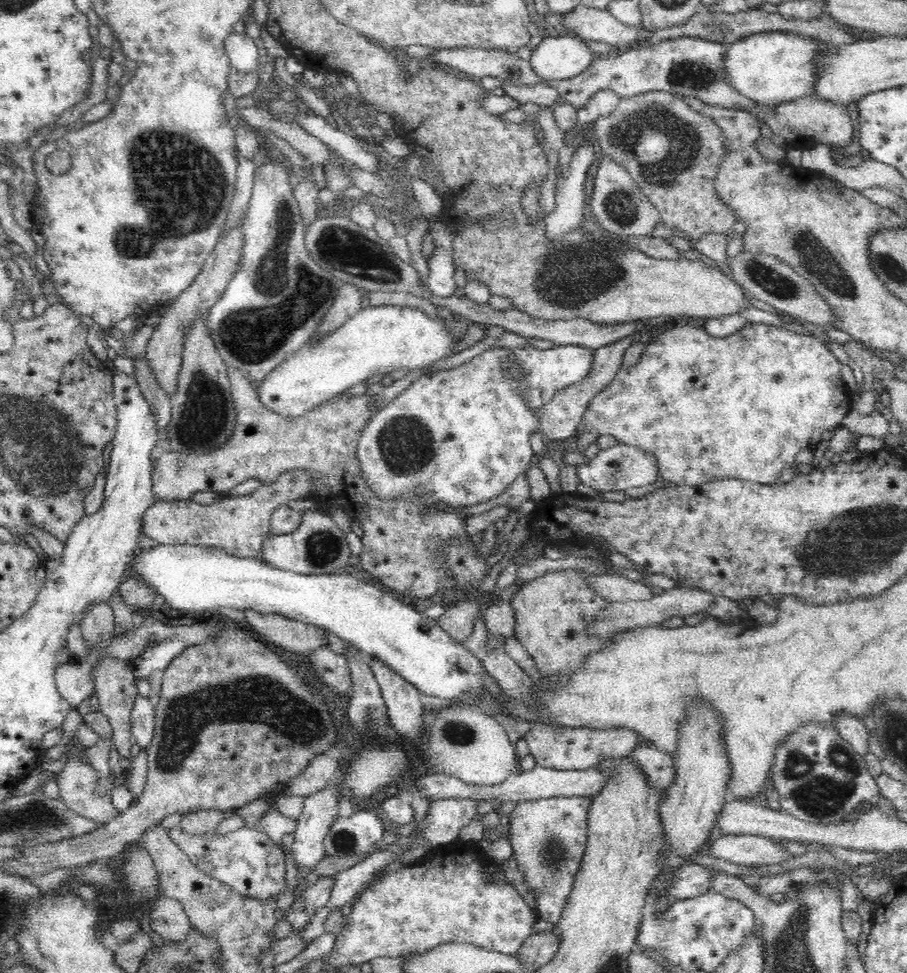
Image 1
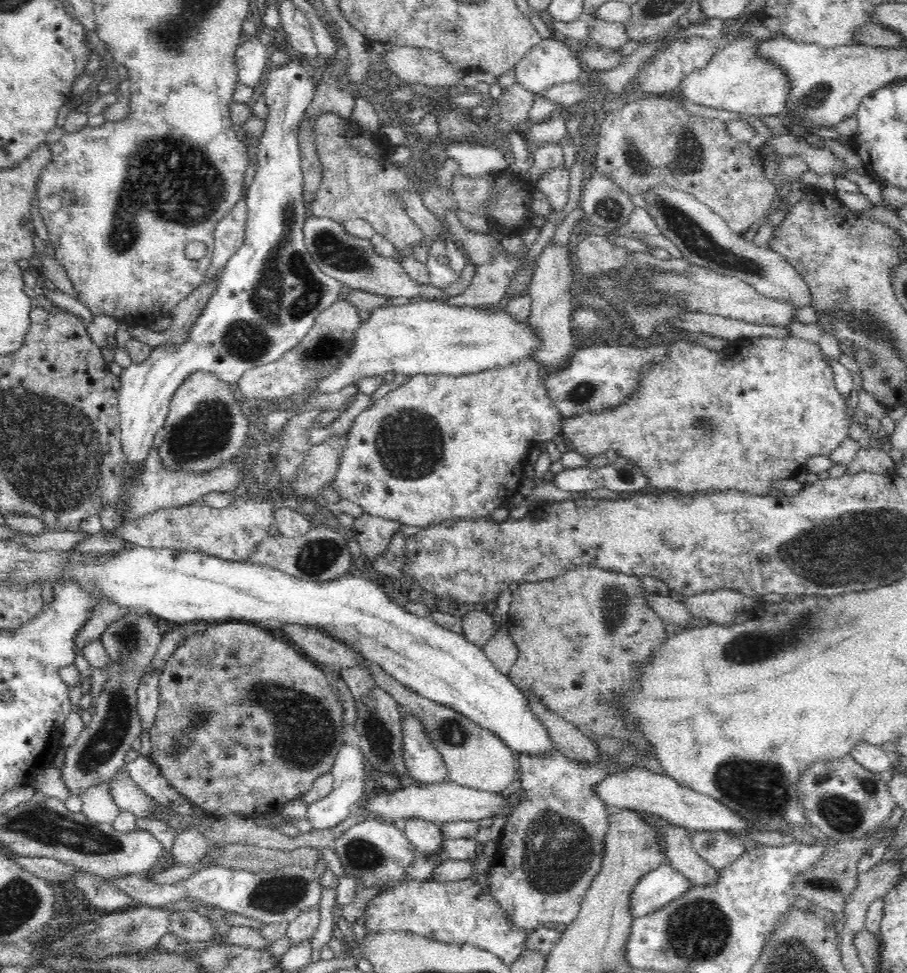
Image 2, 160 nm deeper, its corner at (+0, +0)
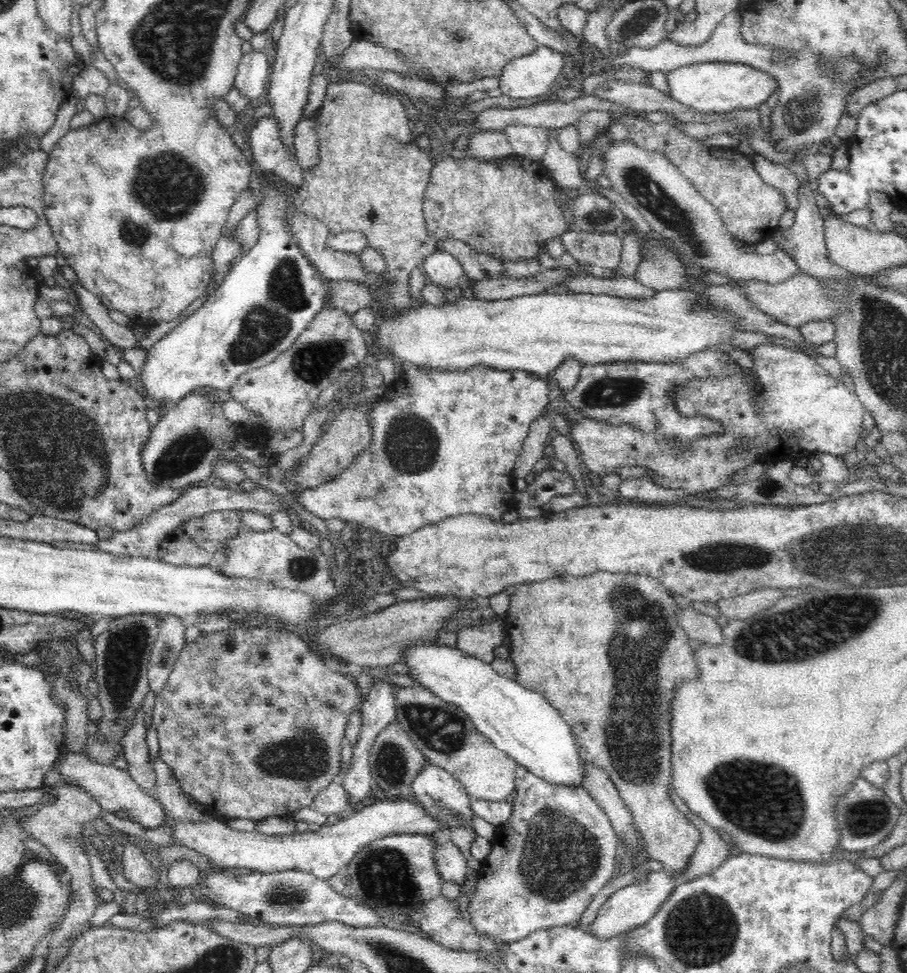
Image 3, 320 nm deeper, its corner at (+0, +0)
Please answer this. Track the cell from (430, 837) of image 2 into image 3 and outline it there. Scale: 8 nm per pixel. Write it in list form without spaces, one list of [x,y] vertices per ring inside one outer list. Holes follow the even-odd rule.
[[[434,840],[434,859],[443,882],[455,882],[464,885],[468,876],[468,863],[462,851],[452,841]]]

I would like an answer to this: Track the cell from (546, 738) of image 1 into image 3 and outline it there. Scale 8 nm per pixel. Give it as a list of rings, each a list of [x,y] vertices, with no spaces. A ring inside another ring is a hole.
[[[519,765],[515,788],[511,817],[495,831],[490,854],[478,869],[477,886],[468,909],[478,934],[504,943],[522,940],[542,928],[575,925],[593,897],[613,878],[619,840],[610,819],[584,785],[548,784]]]

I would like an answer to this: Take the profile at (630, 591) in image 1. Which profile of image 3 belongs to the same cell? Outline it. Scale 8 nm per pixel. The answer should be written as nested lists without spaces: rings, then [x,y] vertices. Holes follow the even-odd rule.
[[[693,608],[676,609],[678,609],[676,615],[679,616],[679,622],[689,638],[712,647],[723,644],[725,640],[723,628],[719,626],[717,618],[694,611]]]

